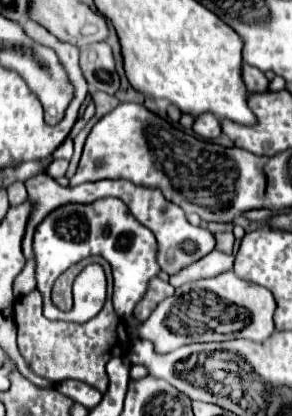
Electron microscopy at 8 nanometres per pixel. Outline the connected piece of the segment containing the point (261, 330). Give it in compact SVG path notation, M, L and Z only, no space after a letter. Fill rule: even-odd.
M227 271L227 273L221 273L213 279L201 279L201 281L193 281L193 283L187 283L183 285L183 291L191 291L191 289L207 289L211 293L215 293L219 299L223 299L225 303L229 305L235 305L235 307L241 307L247 311L249 315L249 323L239 331L239 333L233 333L229 335L229 339L233 337L243 337L243 339L251 339L251 341L265 341L271 333L273 333L273 311L275 311L275 301L273 301L273 295L267 293L265 287L259 287L255 283L249 283L249 281L243 281L239 279L233 271Z

